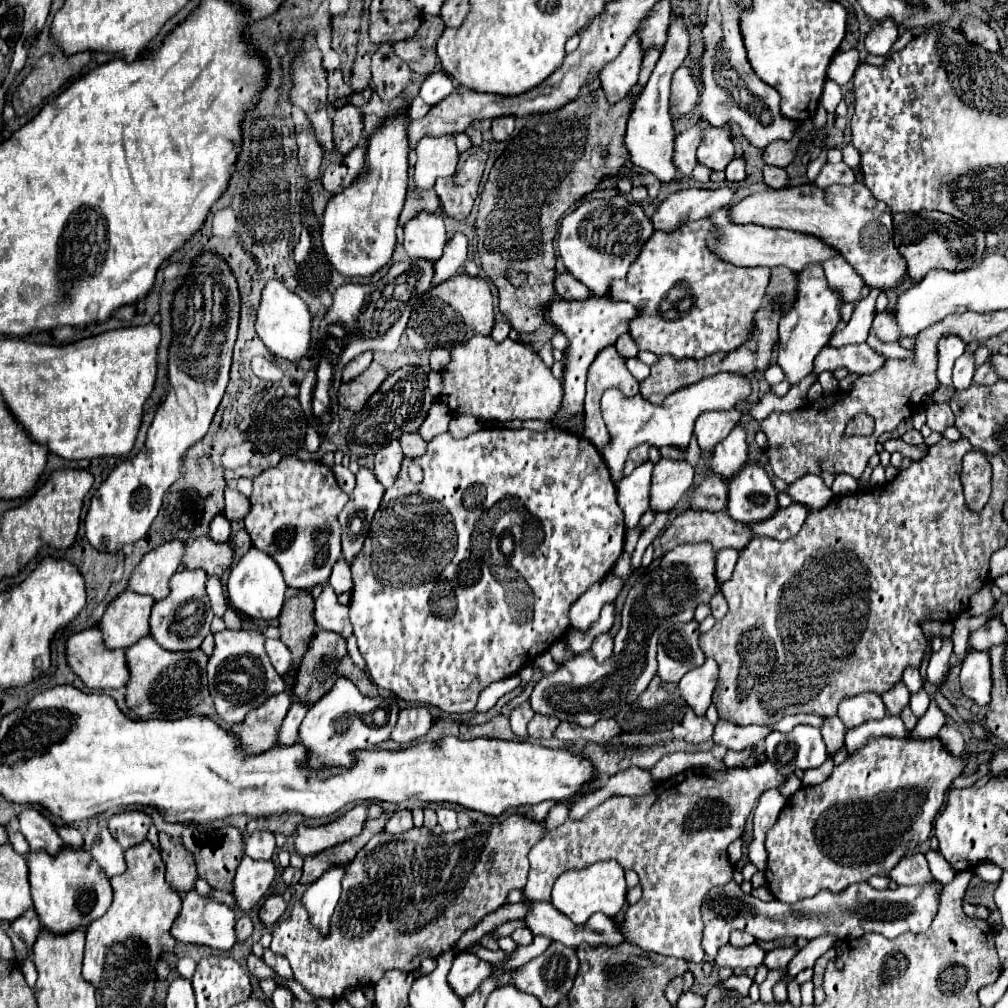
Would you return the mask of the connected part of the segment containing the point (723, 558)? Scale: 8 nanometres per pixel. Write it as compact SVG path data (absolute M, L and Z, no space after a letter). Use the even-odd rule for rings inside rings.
M722 550L716 554L716 580L718 580L718 584L730 580L738 556L740 556L740 552L734 552L734 550Z

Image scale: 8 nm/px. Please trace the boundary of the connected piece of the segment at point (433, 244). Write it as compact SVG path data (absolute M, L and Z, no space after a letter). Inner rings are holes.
M420 212L404 226L404 248L410 258L438 260L446 244L444 220L440 214Z

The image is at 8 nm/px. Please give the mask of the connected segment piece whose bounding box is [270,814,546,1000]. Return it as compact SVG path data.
M508 816L504 822L500 822L496 828L492 830L484 830L482 826L478 824L470 824L468 828L458 828L454 832L446 832L442 836L434 836L432 832L428 832L424 826L422 828L412 828L408 832L402 832L402 834L388 834L388 832L380 832L376 834L358 854L356 858L350 862L350 868L346 870L346 876L344 876L344 890L342 890L342 896L340 896L340 902L338 902L338 908L334 910L334 916L330 920L330 932L328 936L320 936L318 930L312 926L310 922L310 916L306 912L306 908L302 906L302 902L296 902L294 908L292 908L292 914L284 920L280 920L278 924L274 924L274 938L272 938L272 950L280 956L286 956L288 962L290 962L290 968L292 968L292 974L294 978L304 984L316 998L330 998L330 1000L338 1000L342 998L348 990L352 988L362 988L362 986L368 986L368 984L376 984L384 972L388 970L404 970L404 972L416 972L420 962L422 962L422 956L430 956L430 958L436 958L440 956L440 952L446 952L448 948L454 948L458 938L472 926L476 926L476 922L494 912L496 908L500 908L504 902L506 902L506 896L510 890L514 888L524 888L526 886L526 876L528 876L528 850L546 834L542 822L532 822L528 820L526 816Z

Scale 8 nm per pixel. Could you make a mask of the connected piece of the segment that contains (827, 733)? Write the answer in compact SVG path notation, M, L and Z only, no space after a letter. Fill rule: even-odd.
M838 716L826 718L820 730L822 730L822 738L824 738L830 754L834 754L838 748L844 746L844 736L846 736L848 730L844 728L844 724L842 724L842 720Z

